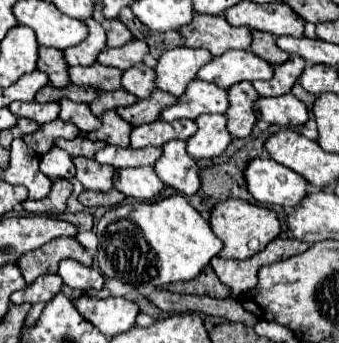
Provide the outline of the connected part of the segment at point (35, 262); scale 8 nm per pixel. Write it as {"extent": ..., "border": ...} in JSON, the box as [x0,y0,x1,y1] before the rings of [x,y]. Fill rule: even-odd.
{"extent":[16,237,92,283],"border":[[[74,237],[52,239],[44,247],[38,247],[34,251],[24,253],[16,261],[16,265],[20,267],[22,277],[26,279],[26,283],[32,283],[38,275],[56,273],[58,263],[62,259],[76,259],[82,265],[92,265],[92,257],[86,253],[86,249]]]}

